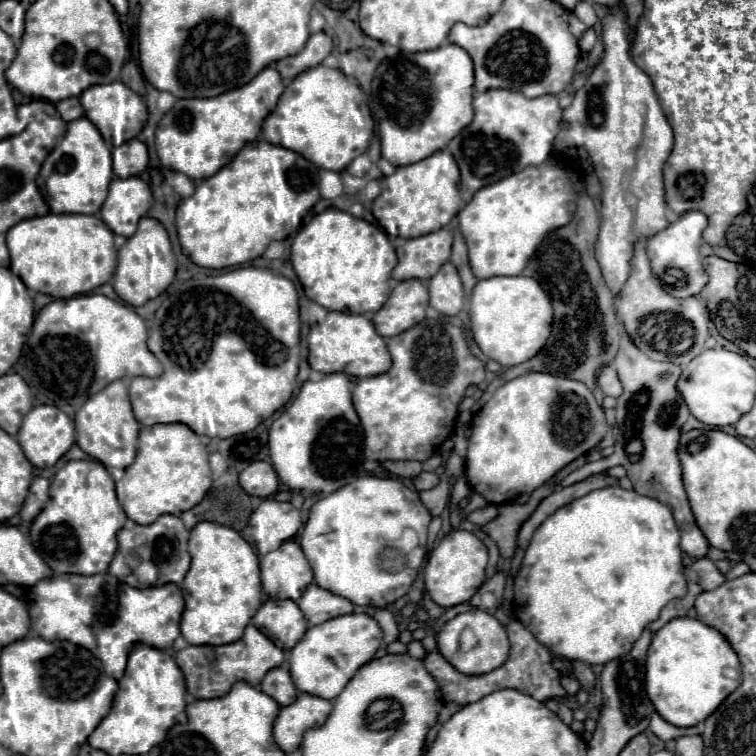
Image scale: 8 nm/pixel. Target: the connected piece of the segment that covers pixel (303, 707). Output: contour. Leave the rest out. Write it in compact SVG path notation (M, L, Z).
M302 693L292 705L282 707L274 723L274 739L278 747L284 753L296 751L302 743L304 731L320 727L326 721L330 709L332 709L330 701L308 693Z

